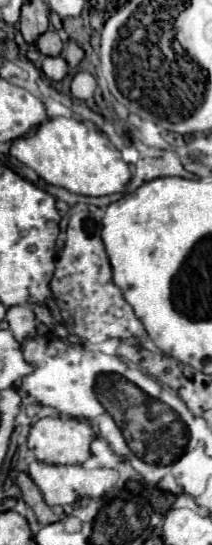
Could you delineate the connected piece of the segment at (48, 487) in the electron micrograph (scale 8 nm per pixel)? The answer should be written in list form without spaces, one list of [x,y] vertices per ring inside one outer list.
[[[33,461],[29,465],[27,475],[41,489],[43,499],[49,507],[73,505],[73,503],[81,501],[81,497],[101,497],[117,483],[117,477],[119,477],[119,473],[113,469],[103,469],[103,467],[83,469],[81,465],[45,465],[39,461]]]

